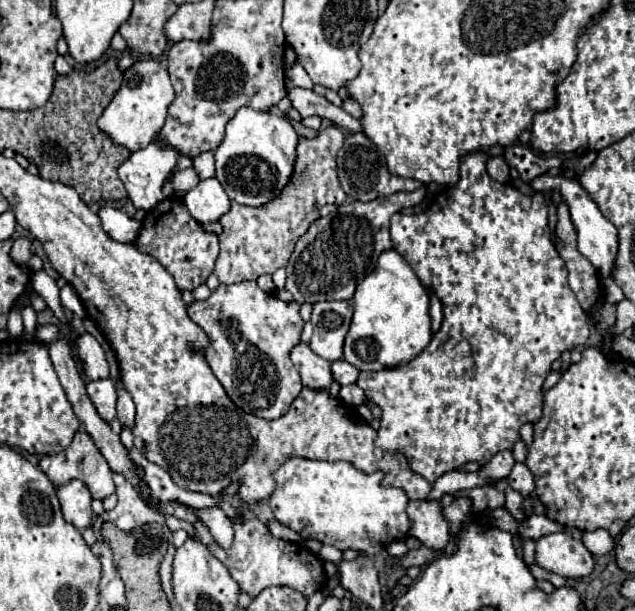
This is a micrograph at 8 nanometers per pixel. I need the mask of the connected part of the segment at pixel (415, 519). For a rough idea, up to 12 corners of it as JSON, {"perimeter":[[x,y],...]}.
{"perimeter":[[410,501],[408,535],[444,551],[448,523],[440,501]]}

